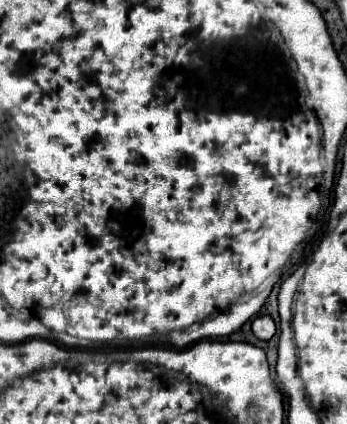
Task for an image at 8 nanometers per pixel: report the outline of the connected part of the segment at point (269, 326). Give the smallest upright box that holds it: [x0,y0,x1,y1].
[252,315,276,341]

